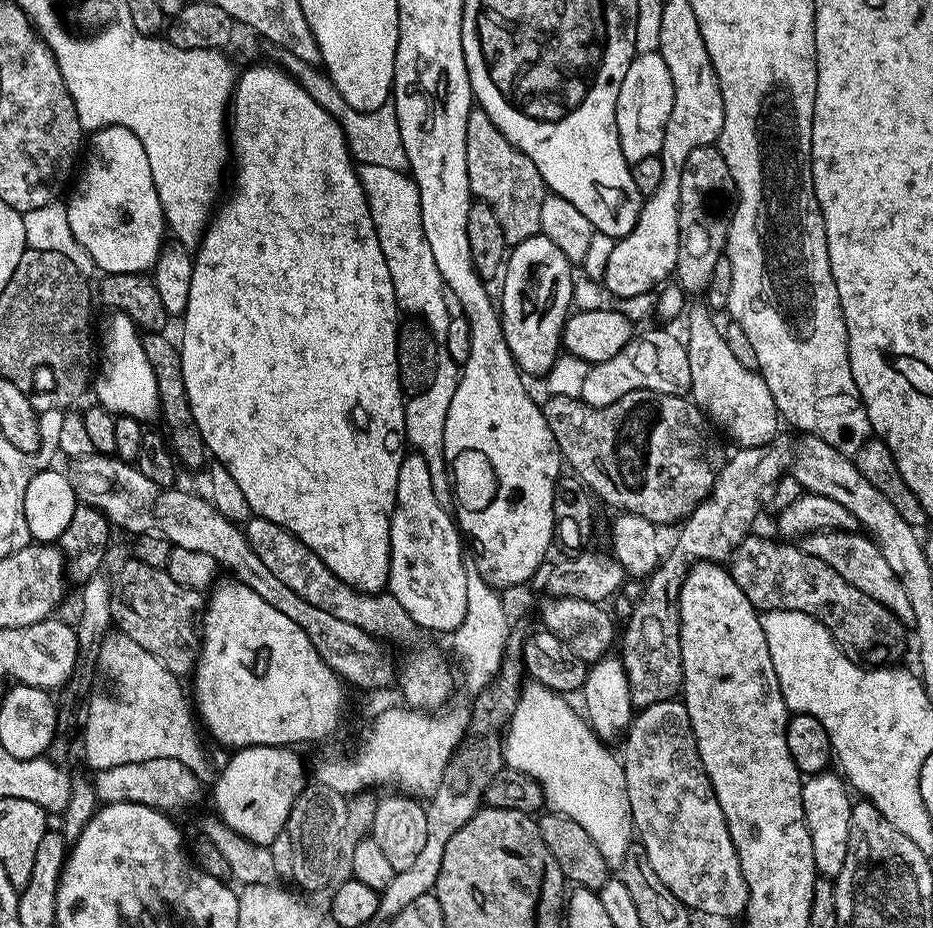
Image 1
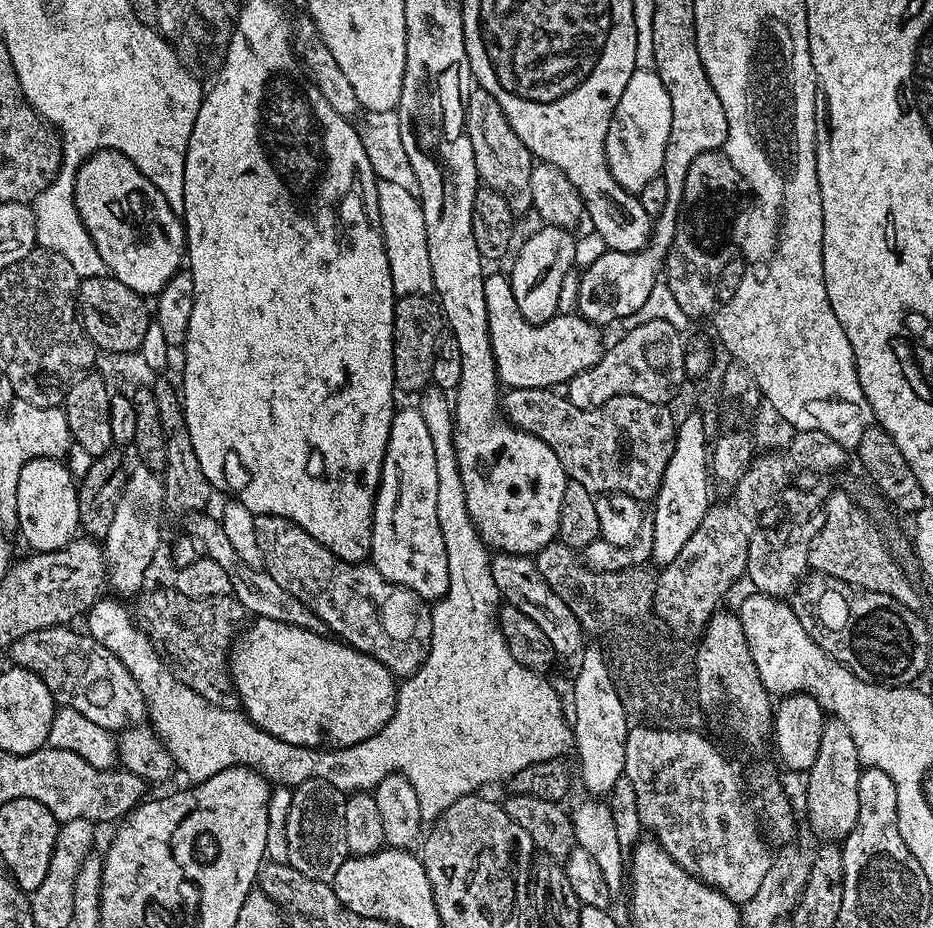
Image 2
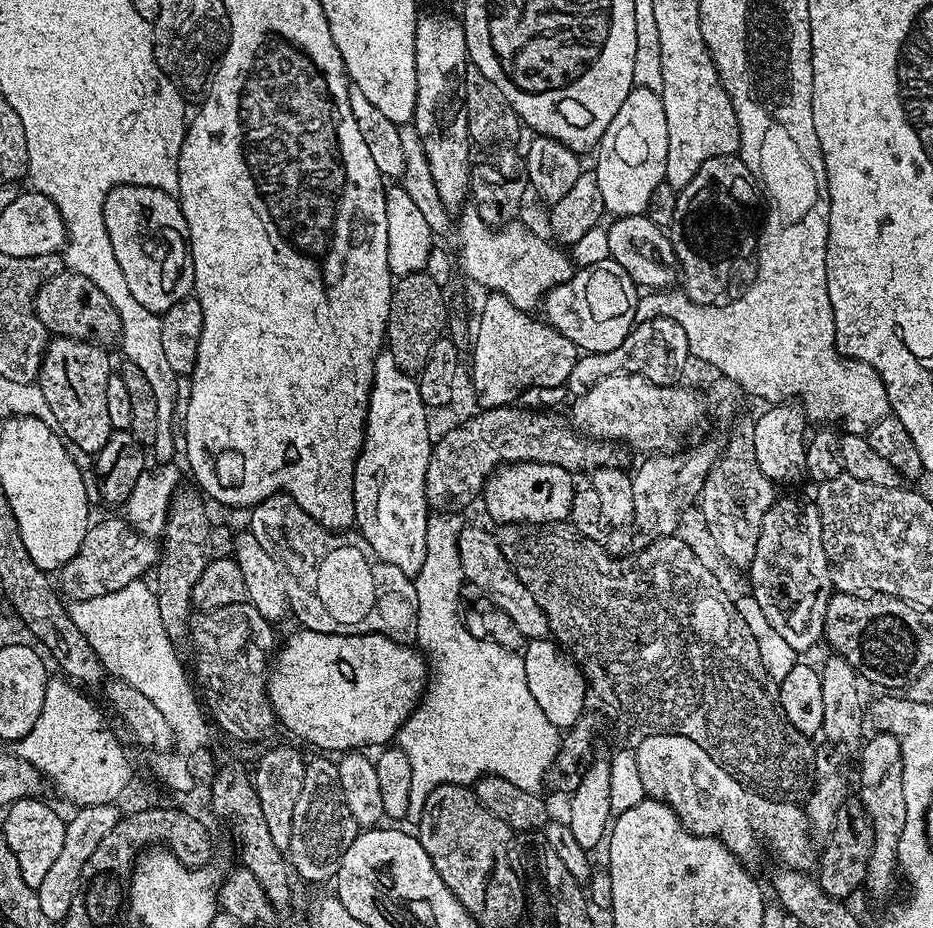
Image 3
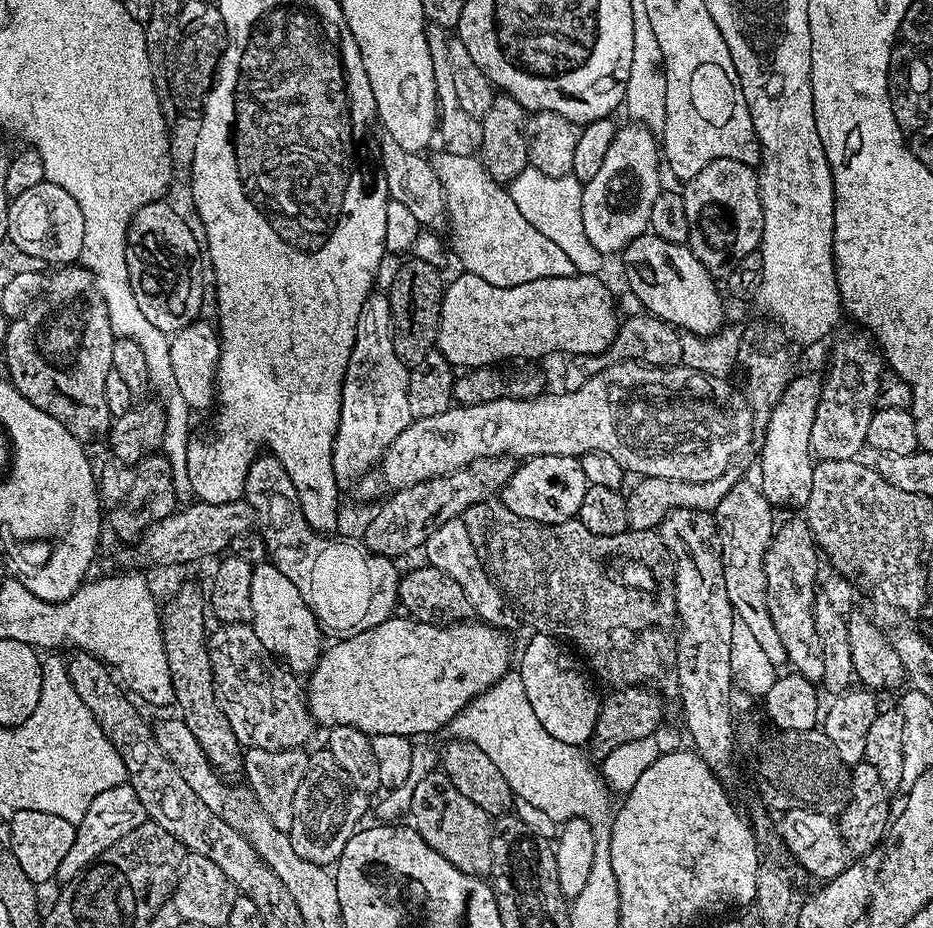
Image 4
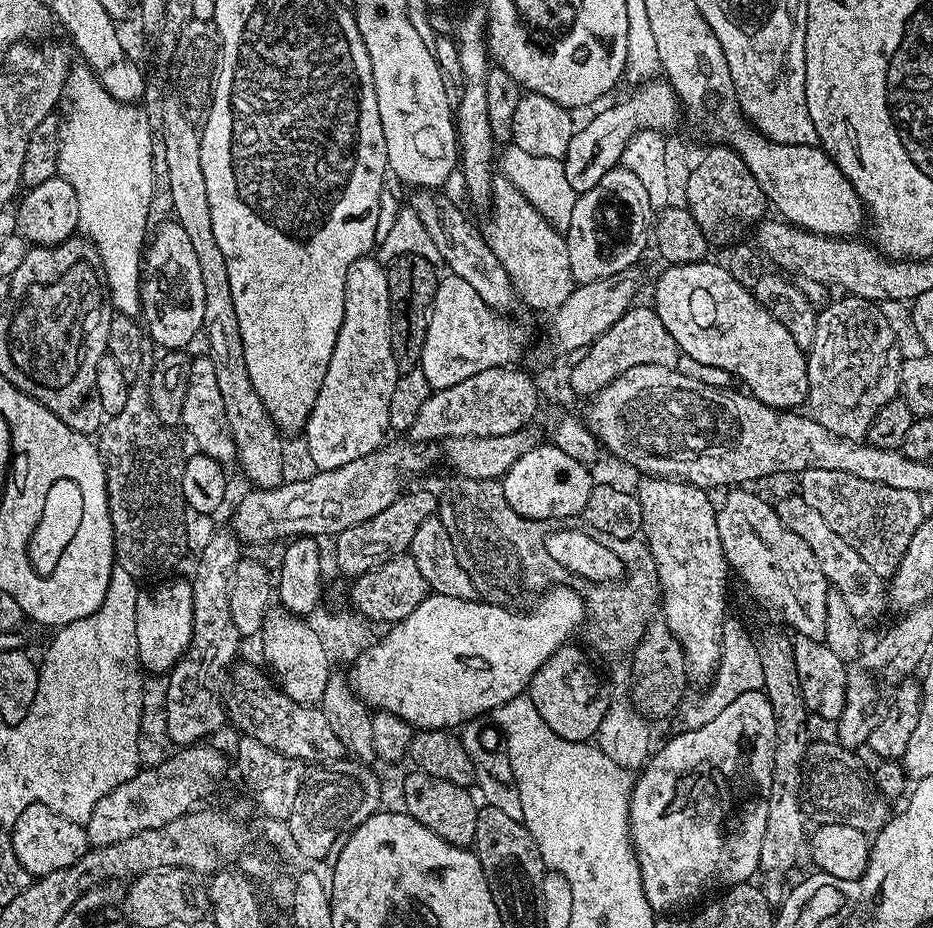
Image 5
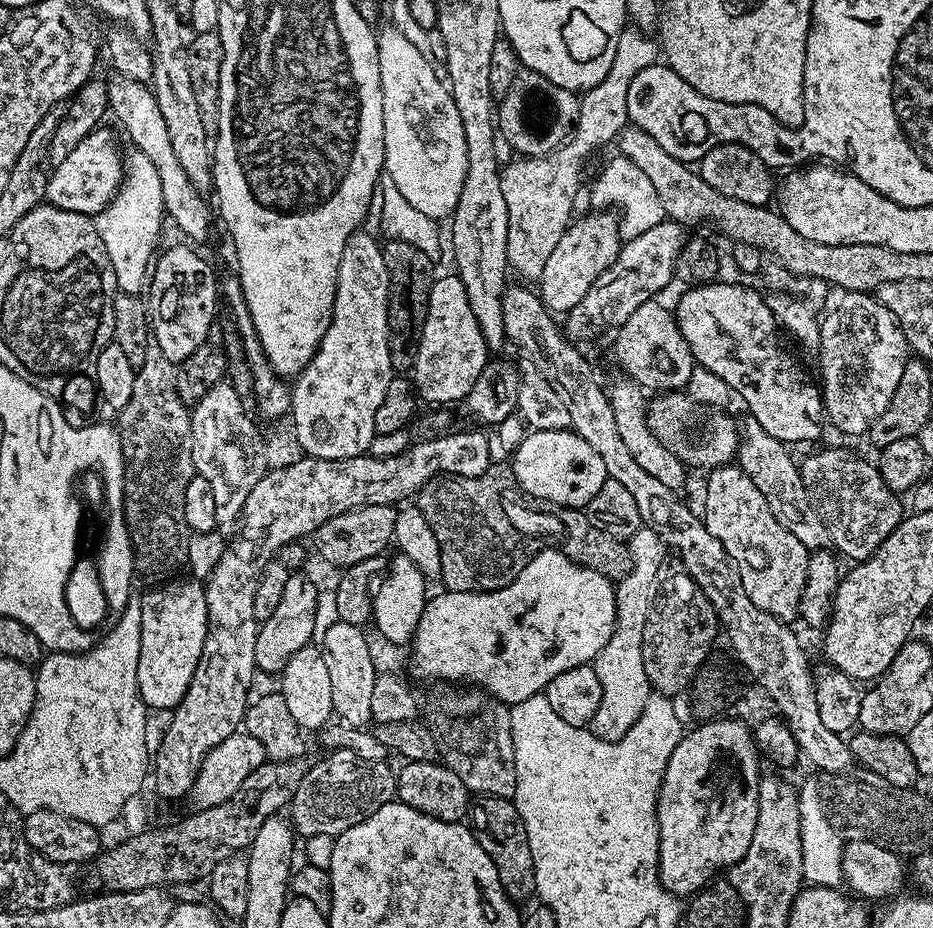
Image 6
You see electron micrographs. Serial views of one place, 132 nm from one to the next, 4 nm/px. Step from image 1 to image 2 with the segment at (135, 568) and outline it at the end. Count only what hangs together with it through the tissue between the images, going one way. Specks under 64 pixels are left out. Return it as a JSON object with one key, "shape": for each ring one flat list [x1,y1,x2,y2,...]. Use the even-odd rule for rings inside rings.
{"shape":[[168,586,165,592,148,591,144,590,139,593,135,601,137,602,136,608,134,604,134,612,144,633,152,639,152,645,156,647,156,651,167,660,174,675,182,682,186,682,190,690,194,690,194,694,202,694,202,698,206,698,206,702,214,706,235,709,238,704,236,687,232,684,232,671,228,669,228,661,233,643,246,620,244,607,231,594,199,600,176,591,172,586]]}

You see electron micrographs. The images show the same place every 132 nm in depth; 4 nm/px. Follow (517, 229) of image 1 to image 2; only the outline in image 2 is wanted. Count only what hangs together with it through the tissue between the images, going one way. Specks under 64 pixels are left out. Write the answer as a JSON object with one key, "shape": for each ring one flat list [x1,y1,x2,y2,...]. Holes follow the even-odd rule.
{"shape":[[479,86,467,89,464,128,468,131,470,146,474,150,474,166,479,183,490,190,498,190,498,194,502,194,502,198,510,202,510,210,514,214,524,211,527,213,532,207,530,174,534,157,522,142,522,138,514,134,506,114,502,114,502,106,498,106,497,100,494,99,494,94]]}

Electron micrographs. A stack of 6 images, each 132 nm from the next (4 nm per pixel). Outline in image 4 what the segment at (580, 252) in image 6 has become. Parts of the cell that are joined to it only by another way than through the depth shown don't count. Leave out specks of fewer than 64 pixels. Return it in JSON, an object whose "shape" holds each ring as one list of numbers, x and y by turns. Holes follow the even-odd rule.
{"shape":[[643,126,621,127,613,138,609,152,602,162,602,168,598,174,587,180,583,185,581,194,581,222,585,227,585,237,589,239,590,245,594,246,605,258,611,257,611,252,623,253,628,243,634,238,643,236,649,231,648,223,650,214,654,210,656,197,662,191,660,185,660,168,662,172,662,160,658,155,658,144,654,141,653,133]]}

